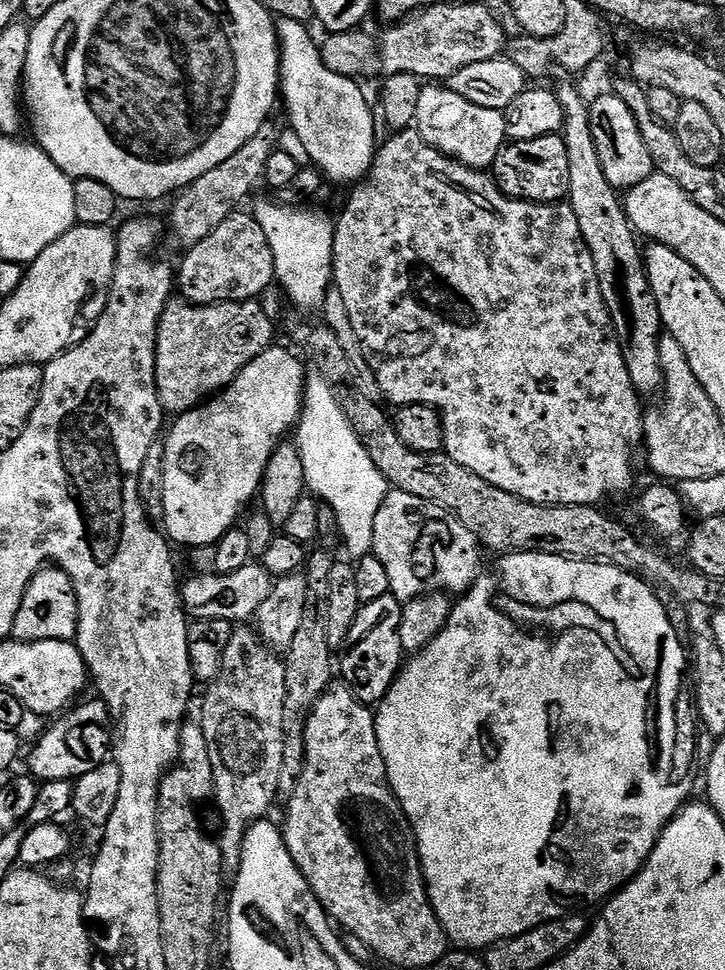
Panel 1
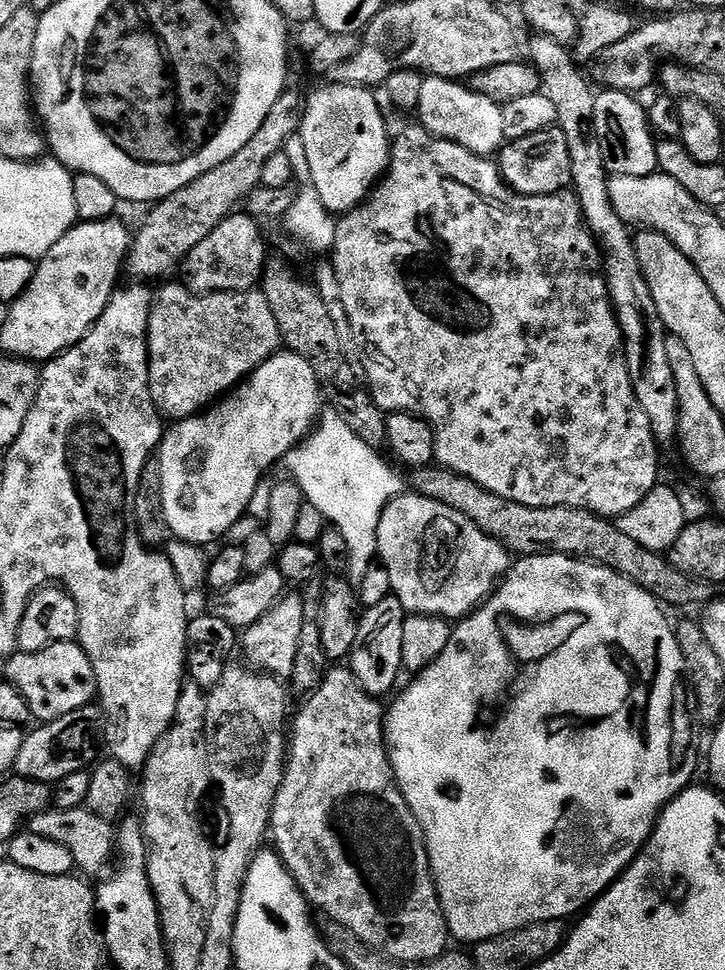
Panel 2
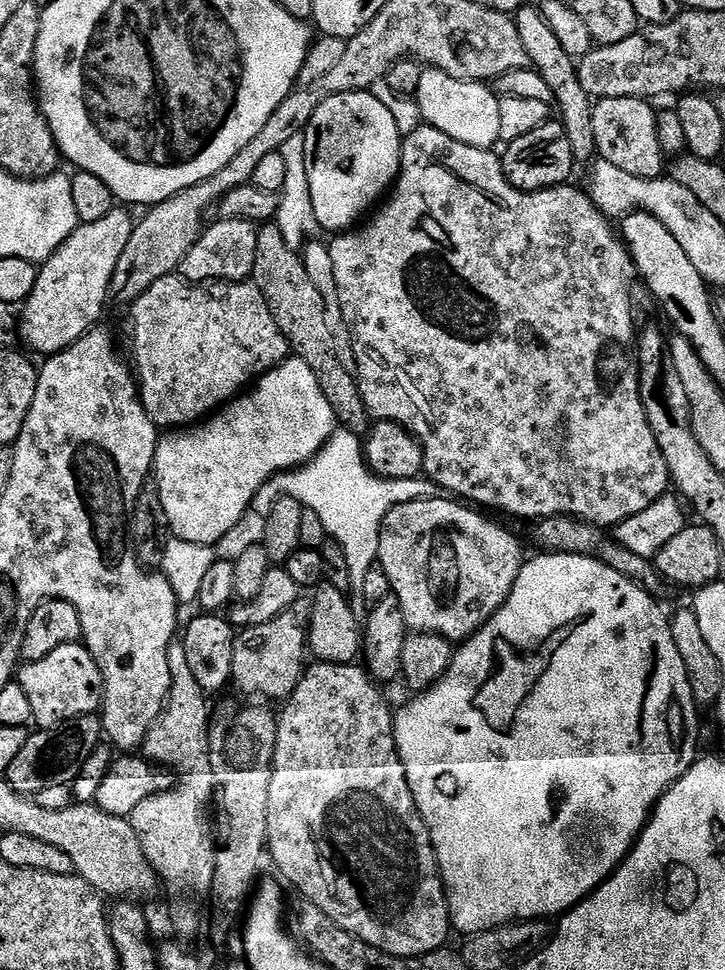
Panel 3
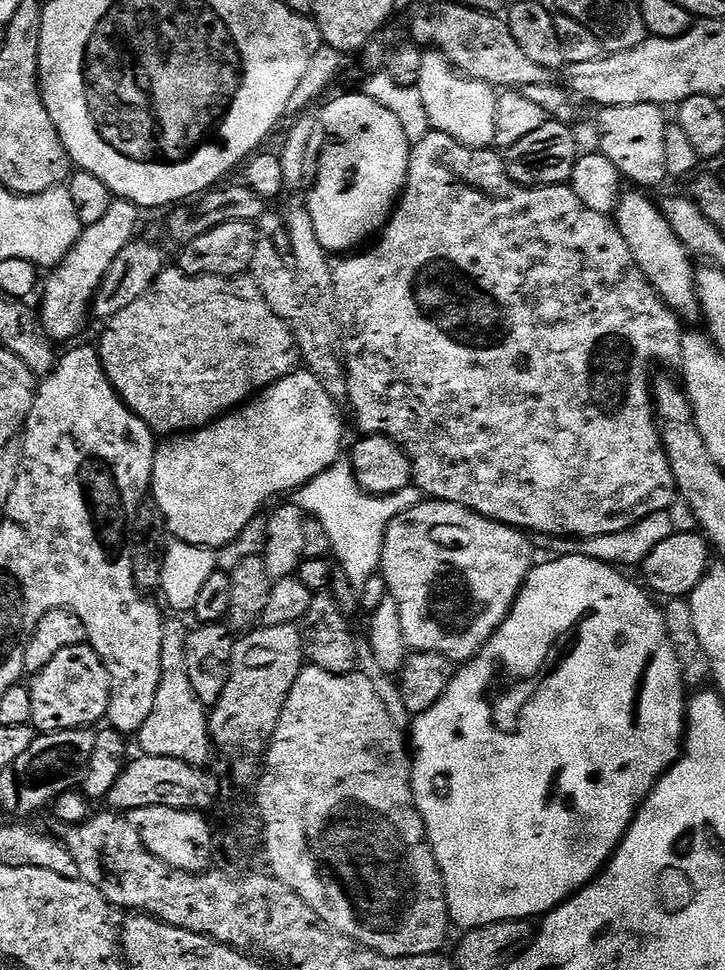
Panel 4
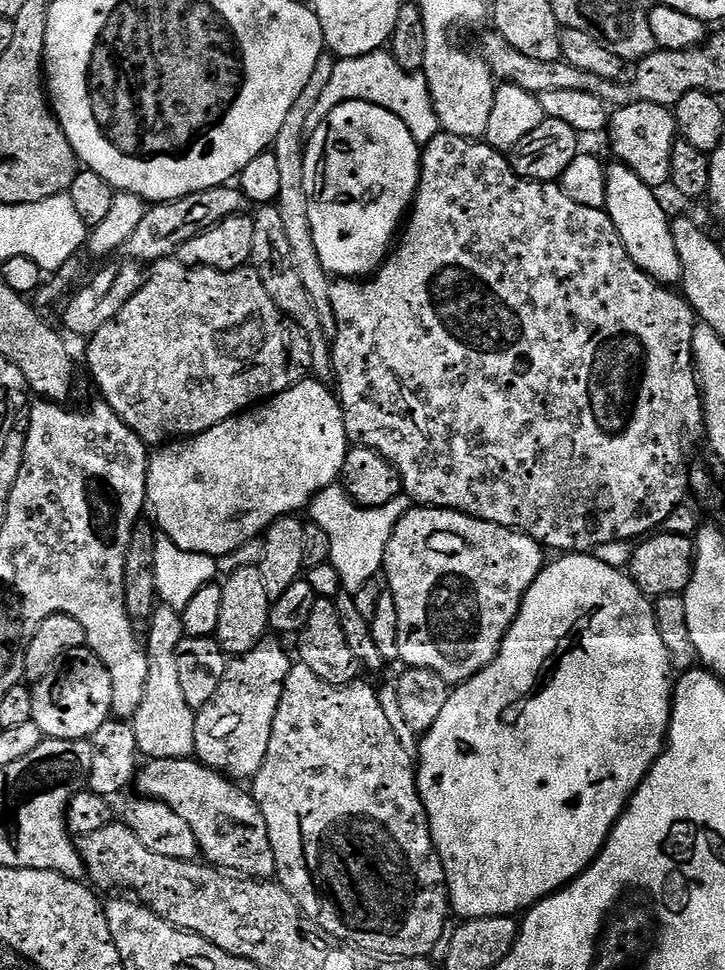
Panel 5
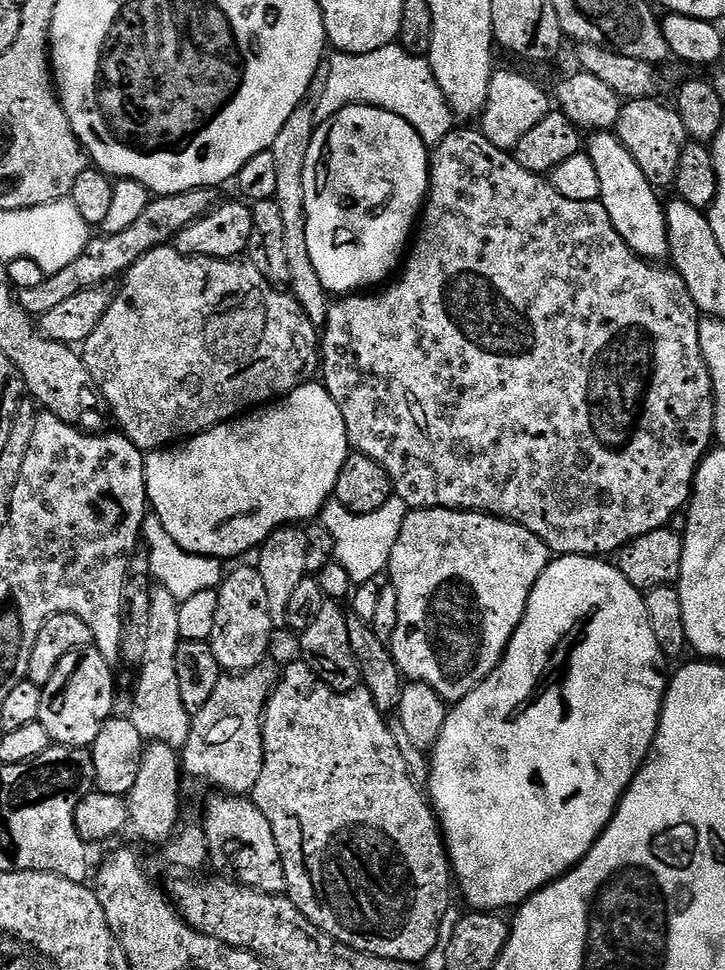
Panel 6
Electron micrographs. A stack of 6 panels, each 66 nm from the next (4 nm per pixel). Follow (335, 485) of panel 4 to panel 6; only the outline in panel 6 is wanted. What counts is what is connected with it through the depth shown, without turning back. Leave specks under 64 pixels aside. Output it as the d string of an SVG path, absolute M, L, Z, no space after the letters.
M395 494L374 514L354 514L331 499L324 506L322 523L330 530L330 538L336 543L335 563L346 566L346 574L350 574L353 585L359 586L377 579L387 569L390 554L394 550L394 542L398 542L398 534L402 530L402 522L409 514L409 506Z

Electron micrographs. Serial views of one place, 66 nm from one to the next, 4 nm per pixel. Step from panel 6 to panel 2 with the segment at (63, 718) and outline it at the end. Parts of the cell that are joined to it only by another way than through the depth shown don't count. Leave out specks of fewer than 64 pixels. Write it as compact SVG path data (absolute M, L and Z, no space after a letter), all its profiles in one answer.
M79 643L51 644L46 650L37 652L17 651L8 659L2 670L7 683L13 684L26 698L33 717L37 721L47 722L70 714L79 708L87 708L97 699L94 666Z

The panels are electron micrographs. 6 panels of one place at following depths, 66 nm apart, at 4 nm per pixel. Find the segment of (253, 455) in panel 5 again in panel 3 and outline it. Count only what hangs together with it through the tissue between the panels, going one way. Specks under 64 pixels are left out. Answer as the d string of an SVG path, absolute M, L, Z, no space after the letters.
M289 358L264 373L245 391L195 426L185 426L159 437L154 461L154 483L166 510L168 527L177 540L216 545L246 512L262 486L280 472L303 468L337 431L336 415L314 378L314 370L298 358Z

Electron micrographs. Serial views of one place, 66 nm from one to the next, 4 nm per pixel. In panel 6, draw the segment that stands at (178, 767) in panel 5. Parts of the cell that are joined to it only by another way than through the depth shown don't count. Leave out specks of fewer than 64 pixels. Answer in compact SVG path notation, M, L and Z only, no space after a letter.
M216 794L204 812L202 827L207 859L210 864L212 860L221 877L244 884L247 888L256 888L259 892L280 894L285 891L284 867L280 861L278 842L274 842L274 830L270 822L266 822L266 814L262 814L262 810L258 810L258 806L251 799L231 794Z

